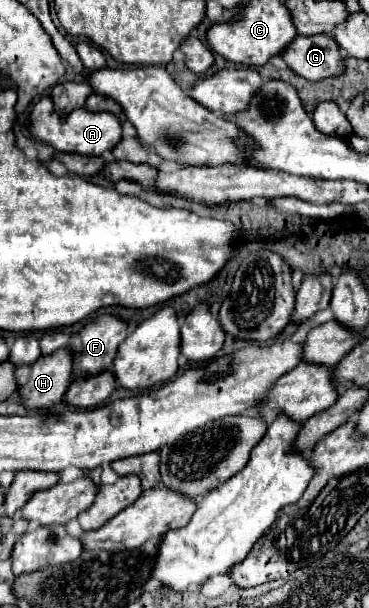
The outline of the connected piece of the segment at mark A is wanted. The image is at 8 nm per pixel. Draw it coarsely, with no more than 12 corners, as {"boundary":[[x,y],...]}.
{"boundary":[[42,97],[28,113],[34,139],[56,151],[104,155],[122,139],[112,113],[64,119]]}

